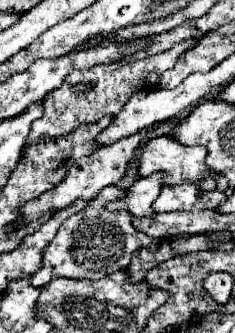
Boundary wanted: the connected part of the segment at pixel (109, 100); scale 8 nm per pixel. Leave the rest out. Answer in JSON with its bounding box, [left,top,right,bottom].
[22,37,198,151]

